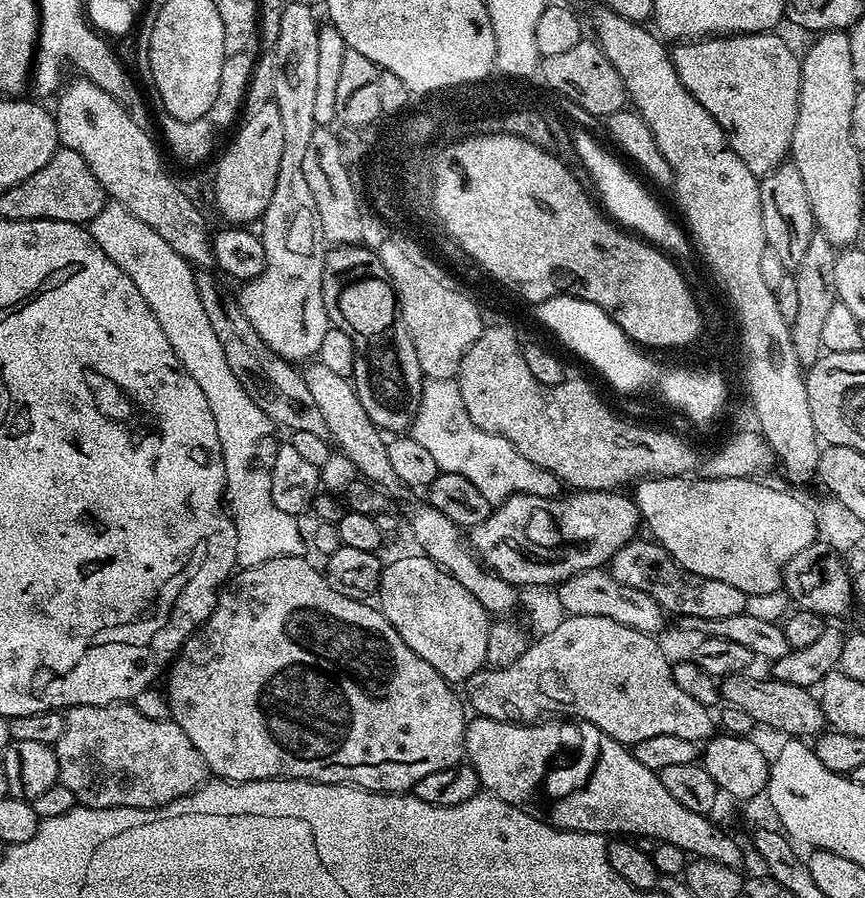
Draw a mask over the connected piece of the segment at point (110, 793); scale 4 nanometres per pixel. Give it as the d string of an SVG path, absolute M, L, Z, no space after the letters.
M132 702L103 704L102 706L78 706L77 708L67 709L67 711L64 712L64 729L62 730L62 736L58 738L58 742L54 747L56 757L58 758L59 783L64 784L66 790L70 790L70 794L74 794L77 805L95 810L103 810L106 808L160 808L164 804L169 804L172 800L193 795L196 789L205 783L210 776L202 754L198 754L198 750L194 750L190 738L186 738L186 734L182 734L182 730L175 722L170 718L166 720L146 718L145 715L138 712L135 703Z

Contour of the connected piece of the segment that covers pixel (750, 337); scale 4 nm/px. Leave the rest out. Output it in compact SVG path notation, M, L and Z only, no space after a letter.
M597 8L597 12L592 16L592 28L597 36L595 39L606 58L610 58L610 66L618 70L624 83L624 91L630 97L631 107L639 112L646 126L650 126L654 142L658 142L658 150L662 150L662 158L670 162L671 187L676 188L676 200L684 211L683 223L691 239L697 245L700 243L705 258L720 275L720 280L736 307L736 316L740 319L738 337L740 336L741 342L744 343L744 356L748 359L748 365L744 368L744 380L748 383L748 396L752 399L752 408L756 411L757 422L760 423L758 431L772 449L773 457L777 461L781 460L794 475L815 473L822 444L814 430L814 418L810 418L806 376L794 350L790 322L780 313L773 288L762 282L762 254L766 245L762 226L760 180L750 174L746 162L742 162L742 158L734 154L722 126L714 122L710 110L706 110L706 106L702 106L702 102L698 102L698 98L694 98L694 94L686 90L686 86L678 78L678 70L674 70L672 53L666 47L665 41L655 31L647 32L644 24L630 22L614 14L614 10L609 8Z

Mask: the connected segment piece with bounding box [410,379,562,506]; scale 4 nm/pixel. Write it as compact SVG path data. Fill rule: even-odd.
M455 379L428 380L425 383L420 395L420 405L416 411L416 416L412 419L410 435L434 457L434 462L438 462L442 472L462 474L462 478L474 482L475 488L485 496L486 502L490 502L493 506L502 505L511 496L518 494L547 497L561 495L562 481L554 474L550 474L550 470L530 462L530 458L522 455L506 438L502 438L498 434L490 434L486 430L474 426L474 422L470 422L470 414L466 414L466 402L462 402L460 385Z

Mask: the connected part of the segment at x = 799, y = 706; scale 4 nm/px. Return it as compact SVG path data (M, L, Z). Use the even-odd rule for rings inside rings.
M737 674L723 677L719 681L720 694L725 705L746 710L756 726L767 726L784 732L789 738L816 738L825 731L826 719L821 708L821 701L809 689L794 686L790 682L782 682L753 674Z

